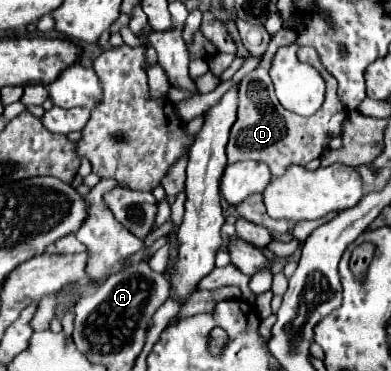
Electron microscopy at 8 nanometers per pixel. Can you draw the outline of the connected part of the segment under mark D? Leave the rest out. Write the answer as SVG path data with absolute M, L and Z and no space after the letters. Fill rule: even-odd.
M280 29L272 37L266 53L262 55L260 67L254 69L252 73L248 73L240 81L238 119L232 125L230 141L226 147L228 163L236 163L242 159L264 161L268 165L268 169L272 171L272 175L282 175L282 171L288 165L306 165L312 159L318 159L328 149L328 143L342 133L342 123L348 113L336 95L336 81L332 77L330 77L330 85L326 85L326 99L312 117L298 117L298 115L286 111L274 95L274 87L272 87L272 79L270 79L272 59L280 47L294 43L296 39L298 39L298 33L294 29Z

